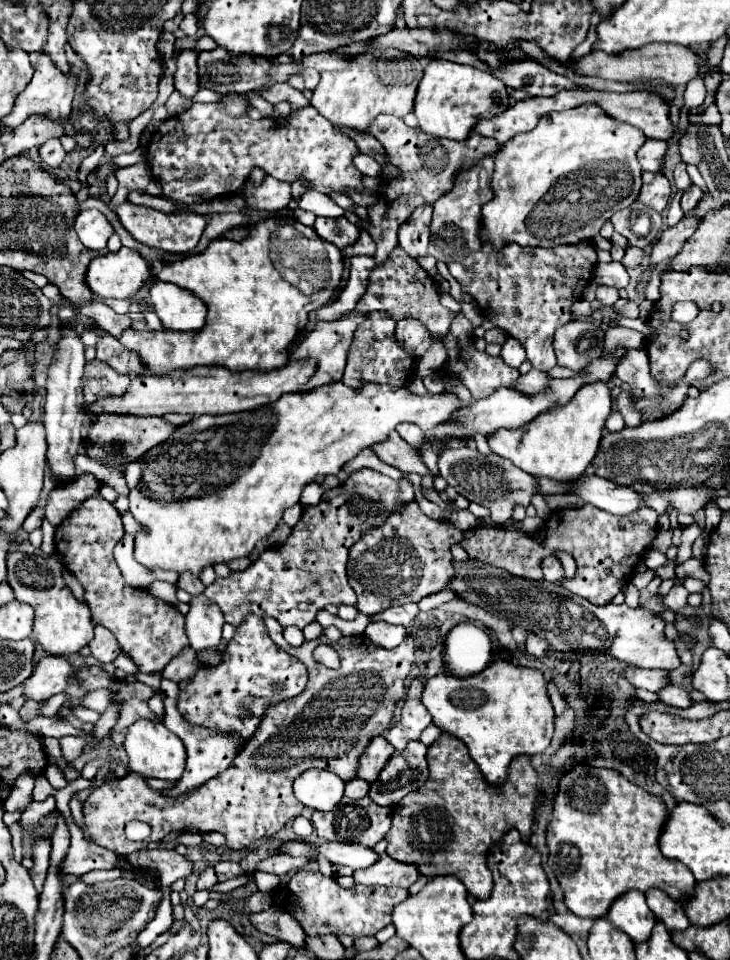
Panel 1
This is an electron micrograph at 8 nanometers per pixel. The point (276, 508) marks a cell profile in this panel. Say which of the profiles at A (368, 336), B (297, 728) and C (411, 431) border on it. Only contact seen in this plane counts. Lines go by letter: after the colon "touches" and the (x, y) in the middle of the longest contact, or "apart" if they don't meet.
A: touches (372, 382)
B: apart
C: touches (412, 424)

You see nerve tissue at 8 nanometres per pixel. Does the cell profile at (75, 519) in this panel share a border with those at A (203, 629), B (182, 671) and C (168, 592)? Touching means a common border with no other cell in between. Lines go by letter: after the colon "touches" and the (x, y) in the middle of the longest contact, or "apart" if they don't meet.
A: touches (186, 631)
B: touches (174, 657)
C: touches (159, 598)

